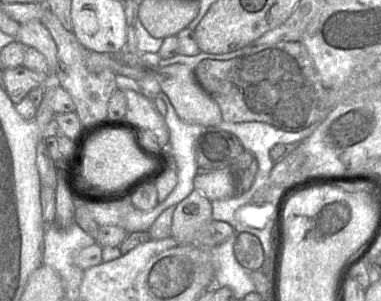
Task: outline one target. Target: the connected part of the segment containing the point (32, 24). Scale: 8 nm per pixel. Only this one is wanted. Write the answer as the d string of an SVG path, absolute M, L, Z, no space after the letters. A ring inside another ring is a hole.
M30 20L21 24L16 40L27 47L38 49L45 56L52 72L58 69L57 45L41 20Z

